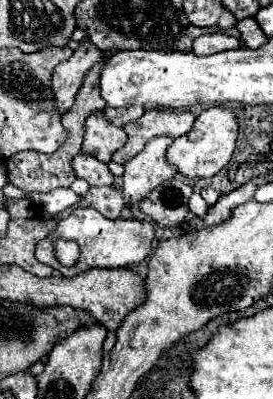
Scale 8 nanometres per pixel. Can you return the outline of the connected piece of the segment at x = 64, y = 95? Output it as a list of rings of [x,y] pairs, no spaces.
[[[88,36],[80,42],[80,48],[74,54],[54,68],[52,76],[52,90],[56,98],[56,108],[66,112],[74,104],[74,96],[84,82],[84,76],[90,72],[92,66],[102,64],[102,52],[88,40]]]

